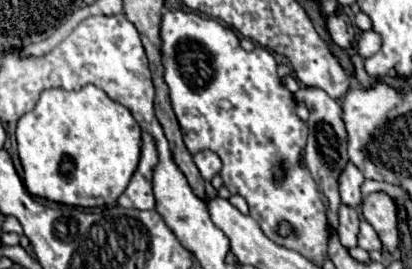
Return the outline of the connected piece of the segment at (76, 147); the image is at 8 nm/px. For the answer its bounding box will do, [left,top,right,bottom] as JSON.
[17,85,141,207]

